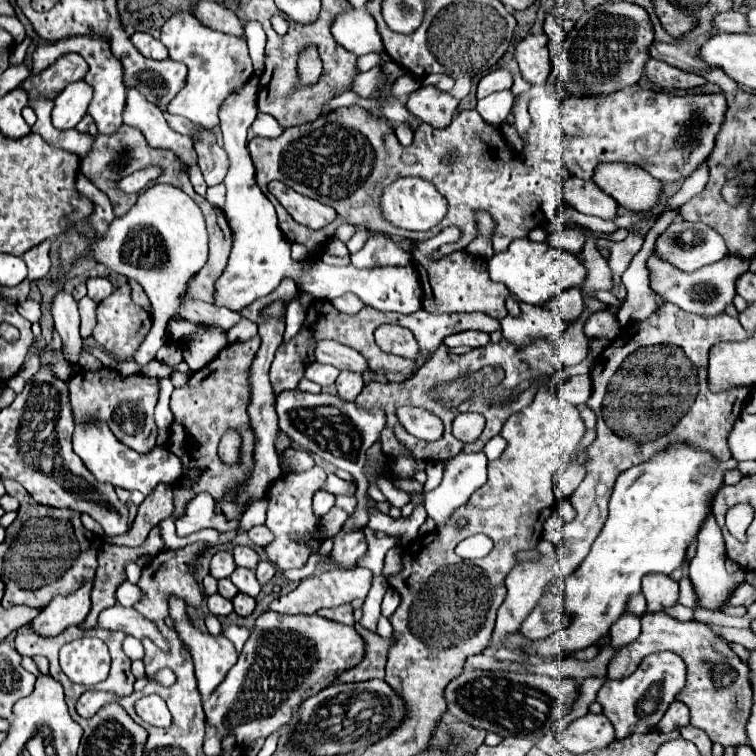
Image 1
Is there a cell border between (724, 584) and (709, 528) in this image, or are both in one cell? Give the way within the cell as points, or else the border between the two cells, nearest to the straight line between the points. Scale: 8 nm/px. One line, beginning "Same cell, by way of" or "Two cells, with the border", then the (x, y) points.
Same cell, by way of (707, 557)

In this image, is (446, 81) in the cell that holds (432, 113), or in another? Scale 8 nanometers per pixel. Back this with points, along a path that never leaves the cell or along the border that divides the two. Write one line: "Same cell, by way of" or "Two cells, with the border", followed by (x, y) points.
Two cells, with the border (421, 86), (436, 86), (436, 88), (439, 88), (440, 90), (450, 93)

